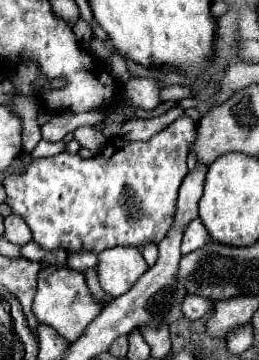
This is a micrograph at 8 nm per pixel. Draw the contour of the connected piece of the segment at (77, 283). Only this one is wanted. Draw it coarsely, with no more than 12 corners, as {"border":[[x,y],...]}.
{"border":[[39,269],[37,321],[69,343],[99,305],[79,271]]}

